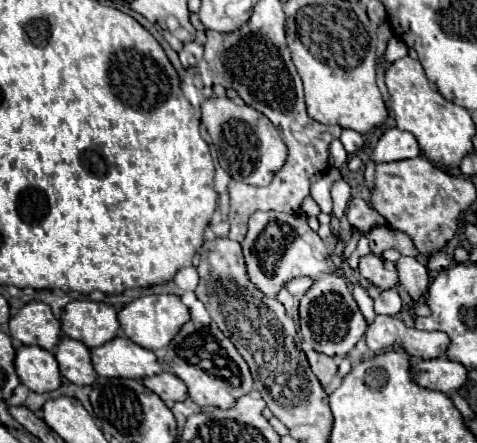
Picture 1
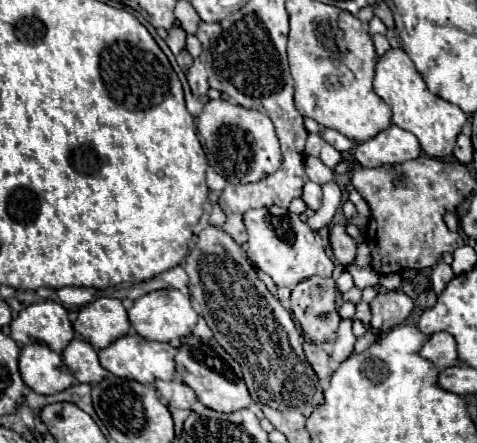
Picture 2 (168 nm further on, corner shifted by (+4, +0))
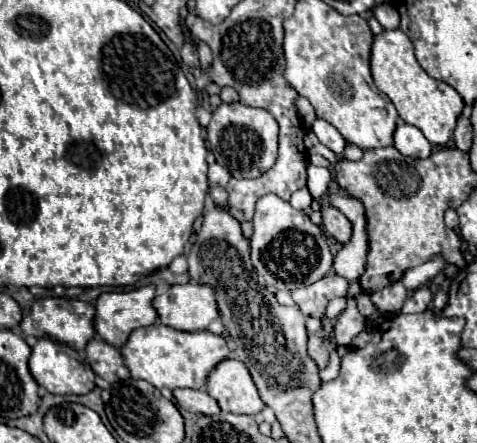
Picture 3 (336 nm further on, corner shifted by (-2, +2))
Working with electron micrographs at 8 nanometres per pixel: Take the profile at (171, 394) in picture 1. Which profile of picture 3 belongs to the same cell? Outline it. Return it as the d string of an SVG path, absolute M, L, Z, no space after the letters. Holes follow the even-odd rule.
M178 388L174 390L174 398L178 402L180 408L194 412L194 414L204 414L204 416L212 416L212 414L220 414L220 406L214 398L208 396L208 392L204 390L190 390L190 388Z

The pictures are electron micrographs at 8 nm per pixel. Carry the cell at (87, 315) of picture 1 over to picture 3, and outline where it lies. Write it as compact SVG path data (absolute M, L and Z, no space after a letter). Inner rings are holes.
M142 286L142 288L134 288L134 290L126 290L126 292L104 292L100 294L98 302L96 302L96 318L94 318L94 326L96 332L112 346L122 348L124 342L128 340L128 336L142 326L152 326L158 318L152 300L156 296L156 286Z

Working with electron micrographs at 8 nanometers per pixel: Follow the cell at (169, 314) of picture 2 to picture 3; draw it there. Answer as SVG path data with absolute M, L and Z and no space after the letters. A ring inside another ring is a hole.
M208 284L170 286L168 292L154 298L160 322L184 332L206 330L220 316L216 294Z

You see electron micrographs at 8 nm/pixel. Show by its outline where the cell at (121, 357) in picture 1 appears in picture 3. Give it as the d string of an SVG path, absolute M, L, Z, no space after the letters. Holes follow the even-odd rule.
M160 322L138 328L132 332L128 342L122 346L122 358L128 366L132 378L142 378L156 388L194 388L202 390L206 386L208 374L224 358L230 358L230 348L224 336L206 330L182 332Z

